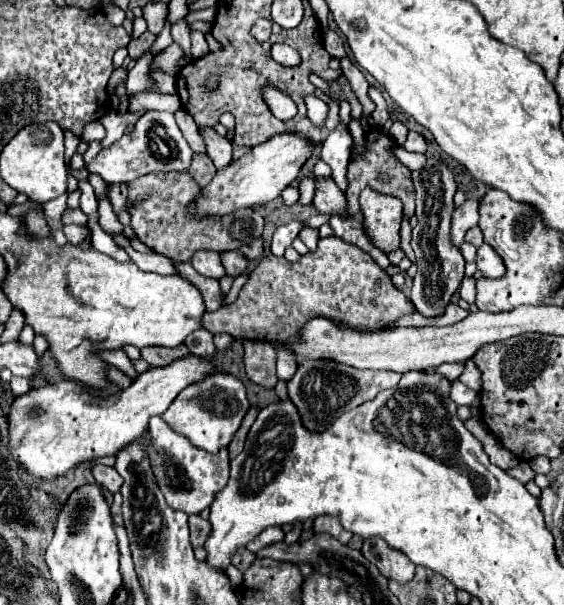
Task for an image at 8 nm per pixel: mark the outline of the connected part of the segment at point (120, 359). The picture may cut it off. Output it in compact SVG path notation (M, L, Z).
M102 350L102 352L98 352L98 356L100 356L104 362L108 362L108 364L120 368L124 374L132 376L132 380L138 376L136 370L132 368L130 358L124 354L124 350Z

